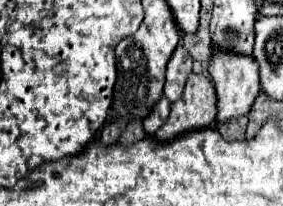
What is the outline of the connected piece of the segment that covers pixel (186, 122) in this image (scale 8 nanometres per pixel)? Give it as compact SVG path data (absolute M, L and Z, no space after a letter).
M191 73L183 91L181 101L171 105L171 115L167 123L155 133L159 141L169 141L187 131L199 131L213 125L217 117L217 97L213 83Z

